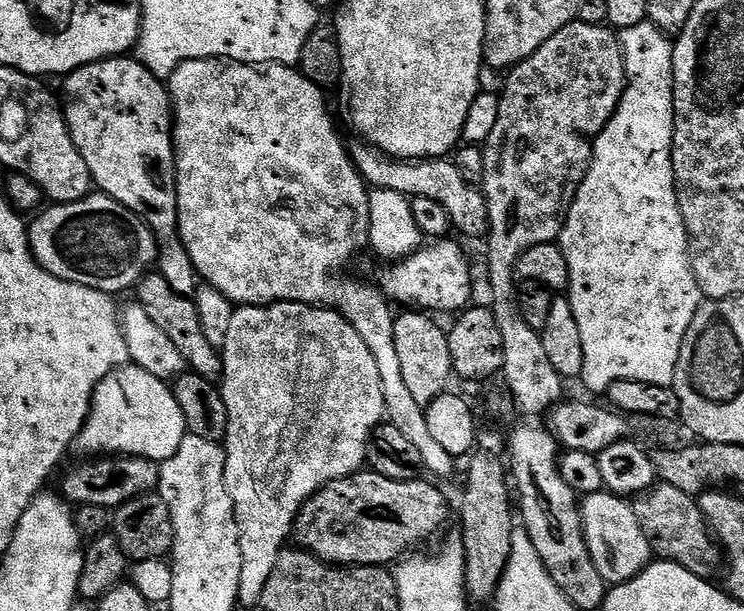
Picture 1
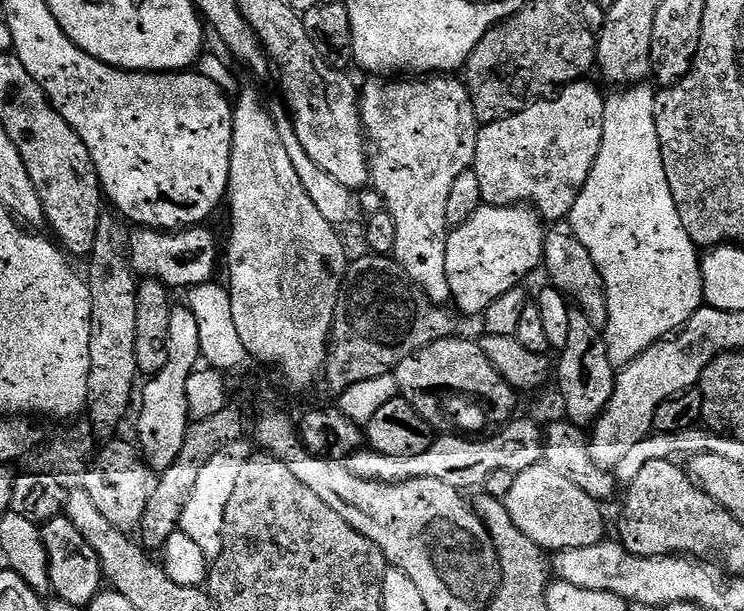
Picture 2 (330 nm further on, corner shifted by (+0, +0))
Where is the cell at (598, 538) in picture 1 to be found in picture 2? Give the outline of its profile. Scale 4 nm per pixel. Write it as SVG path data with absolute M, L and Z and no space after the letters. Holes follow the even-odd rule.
M541 462L538 466L530 466L530 470L515 473L511 480L508 496L503 497L506 510L510 510L514 526L539 548L555 554L567 548L594 546L605 539L601 501L590 498L586 490L573 486L567 478L561 478L548 464Z

